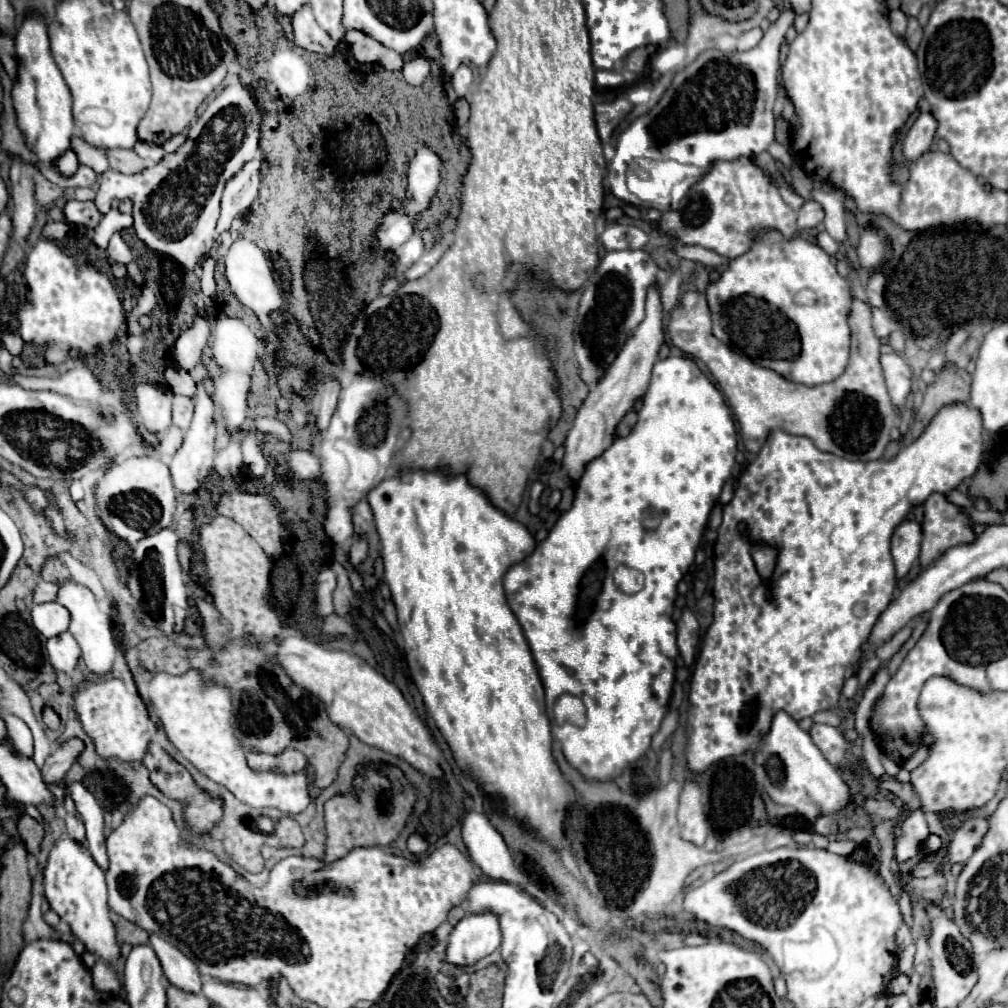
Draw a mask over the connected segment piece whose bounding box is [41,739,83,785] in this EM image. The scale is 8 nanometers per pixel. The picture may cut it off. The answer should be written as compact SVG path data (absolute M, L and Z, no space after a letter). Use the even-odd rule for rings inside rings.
M69 739L67 743L59 745L57 751L45 761L41 775L45 779L47 785L55 785L59 781L63 781L65 773L69 771L69 767L73 765L73 761L77 759L77 755L81 753L83 743L79 739Z

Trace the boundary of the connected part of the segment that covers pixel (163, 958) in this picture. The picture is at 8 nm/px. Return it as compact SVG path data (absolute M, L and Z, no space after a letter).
M149 933L149 945L157 953L163 973L171 985L175 985L183 991L189 991L189 993L201 991L199 971L189 957L185 957L177 947L173 947L171 943L167 943L165 939L161 939L159 935L153 935L153 933Z

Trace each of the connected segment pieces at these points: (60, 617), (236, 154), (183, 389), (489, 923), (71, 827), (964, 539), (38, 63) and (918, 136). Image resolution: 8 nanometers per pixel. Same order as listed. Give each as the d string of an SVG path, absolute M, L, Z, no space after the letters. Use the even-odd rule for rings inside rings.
M55 601L35 605L31 609L31 617L35 629L47 639L61 635L69 627L69 611Z
M241 83L225 87L205 109L199 121L187 131L187 141L173 153L167 153L157 165L137 173L123 175L107 171L99 175L95 205L107 213L107 201L115 193L135 193L139 239L159 253L167 253L187 269L199 269L201 261L215 243L215 225L219 219L219 197L227 179L231 179L245 161L257 155L259 109L247 87Z
M167 369L165 371L165 381L167 381L167 385L173 393L187 395L187 397L195 397L195 393L197 393L195 381L185 369Z
M467 915L463 917L449 939L447 961L455 965L473 965L481 957L497 951L501 945L501 929L497 915Z
M65 789L65 797L63 797L63 815L65 815L65 825L67 825L67 833L77 839L77 841L85 841L85 827L83 821L75 809L75 803L69 795L69 789Z
M933 493L925 501L925 517L921 523L923 543L919 555L919 567L929 567L943 551L953 545L973 543L977 533L973 531L973 521L957 505L953 505L947 495Z
M27 15L15 33L15 53L19 59L19 81L13 87L13 103L17 109L19 127L27 137L27 145L41 161L53 161L69 149L75 133L71 115L71 91L57 69L49 51L49 31L41 15Z
M921 111L903 143L903 153L909 161L913 161L913 159L921 157L925 151L929 151L929 147L935 139L935 129L937 129L937 119L929 111Z

